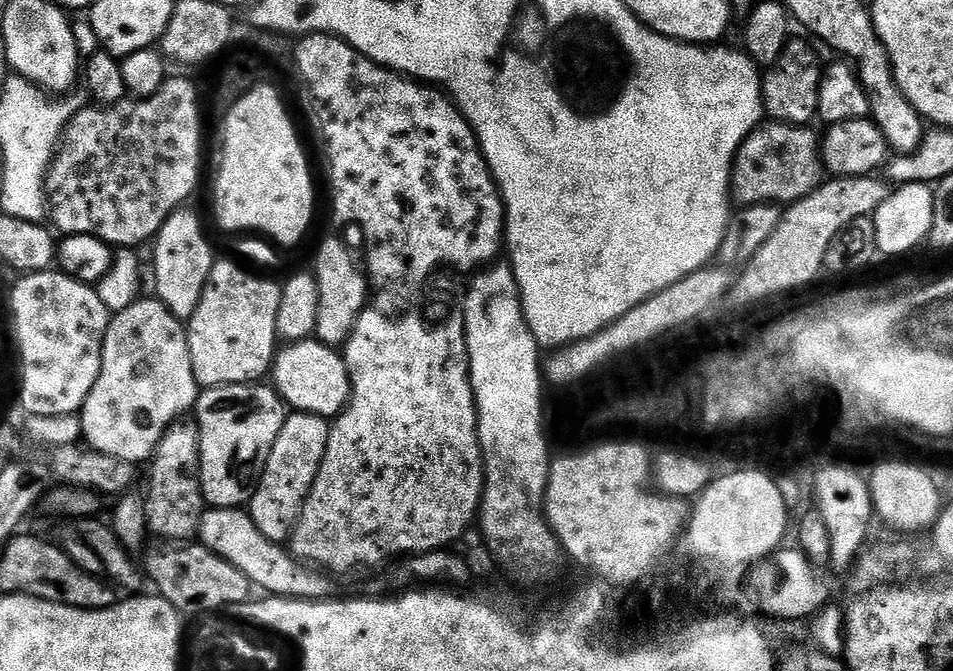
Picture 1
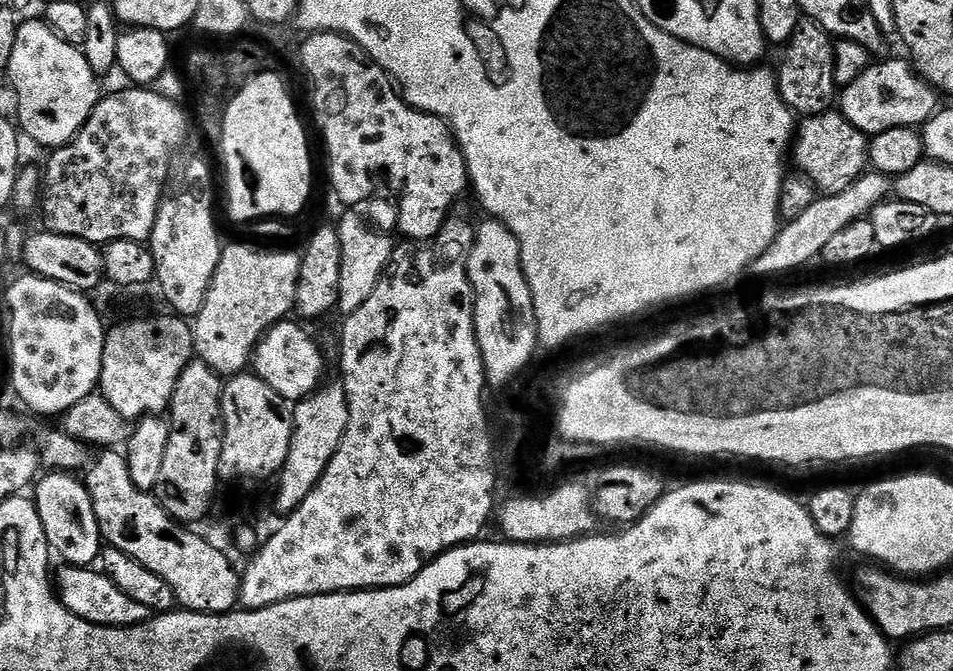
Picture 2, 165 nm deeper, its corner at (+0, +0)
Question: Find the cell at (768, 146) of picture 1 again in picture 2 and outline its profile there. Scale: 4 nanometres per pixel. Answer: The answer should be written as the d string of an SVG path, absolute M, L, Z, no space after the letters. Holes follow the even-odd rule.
M829 110L817 116L807 117L794 133L794 143L790 149L791 163L796 163L797 173L809 176L816 183L817 193L833 196L842 194L846 186L858 182L870 168L870 140L858 126L850 126L850 122L839 110Z

